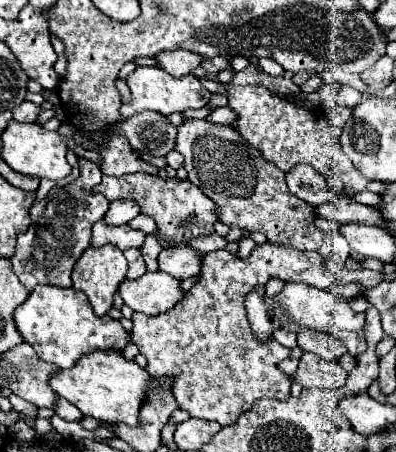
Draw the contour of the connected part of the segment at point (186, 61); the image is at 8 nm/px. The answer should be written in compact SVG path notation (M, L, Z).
M186 49L162 51L162 53L154 55L152 59L158 63L158 67L160 67L162 71L166 71L166 73L170 73L170 75L174 75L174 77L192 73L192 71L200 65L200 61L202 61L200 55L196 55L196 53L192 53L192 51L186 51Z

